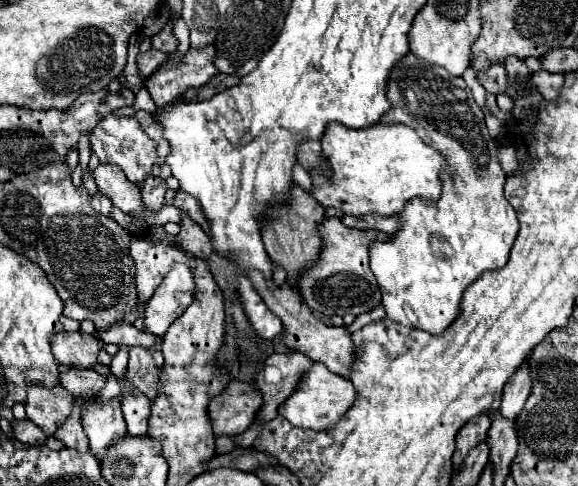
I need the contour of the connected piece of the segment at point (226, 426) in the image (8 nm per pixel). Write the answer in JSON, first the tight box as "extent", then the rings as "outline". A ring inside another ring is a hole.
{"extent":[209,381,261,437],"outline":[[[231,381],[221,395],[211,399],[209,413],[215,437],[239,435],[255,419],[257,409],[261,407],[261,395],[253,383]]]}

